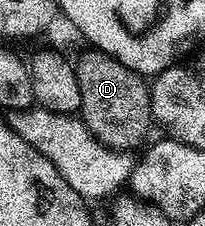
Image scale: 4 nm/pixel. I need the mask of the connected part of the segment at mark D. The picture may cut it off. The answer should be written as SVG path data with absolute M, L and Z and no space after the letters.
M90 47L81 57L76 57L75 67L81 91L80 119L93 132L97 140L109 148L133 150L149 132L154 123L153 107L149 97L150 85L146 77L123 66L115 58L95 47Z

